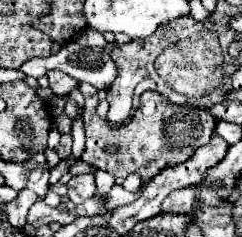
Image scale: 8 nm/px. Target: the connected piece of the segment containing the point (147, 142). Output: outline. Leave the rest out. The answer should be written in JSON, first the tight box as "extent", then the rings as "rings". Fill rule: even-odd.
{"extent":[80,84,214,180],"rings":[[[80,84],[80,92],[84,94],[84,128],[86,128],[86,150],[82,160],[88,164],[96,164],[96,168],[110,172],[116,180],[124,180],[128,174],[138,172],[142,180],[154,178],[166,166],[188,160],[196,148],[210,142],[214,134],[214,116],[202,108],[186,108],[168,102],[156,90],[148,90],[140,96],[140,106],[132,120],[124,126],[112,126],[108,120],[96,114],[99,103],[97,90],[90,84]],[[108,144],[116,144],[116,154],[106,154],[104,148]]]}

